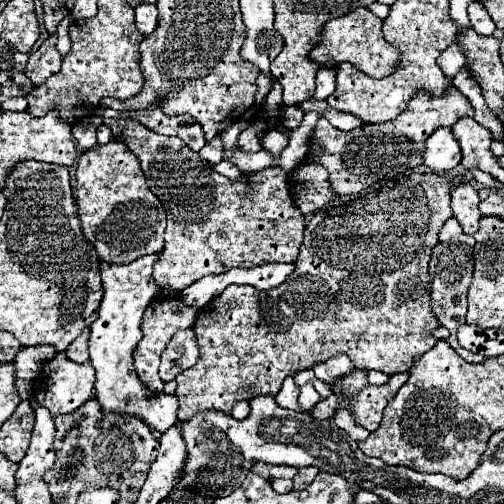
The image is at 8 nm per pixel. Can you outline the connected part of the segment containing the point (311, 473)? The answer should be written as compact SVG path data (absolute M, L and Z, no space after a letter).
M315 466L300 468L298 474L294 476L294 490L306 489L313 482L318 472L319 469Z

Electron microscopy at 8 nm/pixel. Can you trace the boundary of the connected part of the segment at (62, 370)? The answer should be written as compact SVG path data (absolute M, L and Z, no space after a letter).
M60 352L50 362L44 364L32 398L38 402L38 406L46 408L52 416L70 414L94 396L94 380L96 380L94 378L94 366L90 362L76 364L76 362L68 360L64 352Z

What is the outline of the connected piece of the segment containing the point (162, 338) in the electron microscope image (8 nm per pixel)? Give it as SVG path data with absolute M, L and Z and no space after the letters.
M160 294L144 312L144 318L142 318L142 340L140 344L136 346L134 350L134 366L136 366L136 372L140 376L140 380L154 392L162 392L162 386L164 382L160 380L158 376L158 366L160 366L160 354L162 350L166 348L166 344L170 342L172 334L180 328L192 328L194 320L196 320L196 314L198 310L196 308L190 308L184 304L184 300L178 296L178 294Z

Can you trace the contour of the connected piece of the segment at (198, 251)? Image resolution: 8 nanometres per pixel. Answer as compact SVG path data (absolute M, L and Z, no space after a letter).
M106 118L104 124L112 130L114 140L126 144L140 160L142 172L146 176L148 188L160 198L168 214L166 244L160 260L154 264L152 278L162 290L182 292L196 280L208 274L222 274L230 268L254 268L270 262L296 262L300 244L304 238L304 216L292 204L288 192L288 178L280 166L270 166L260 172L242 174L238 180L228 180L218 174L198 152L190 150L182 140L150 132L136 120L112 120Z

